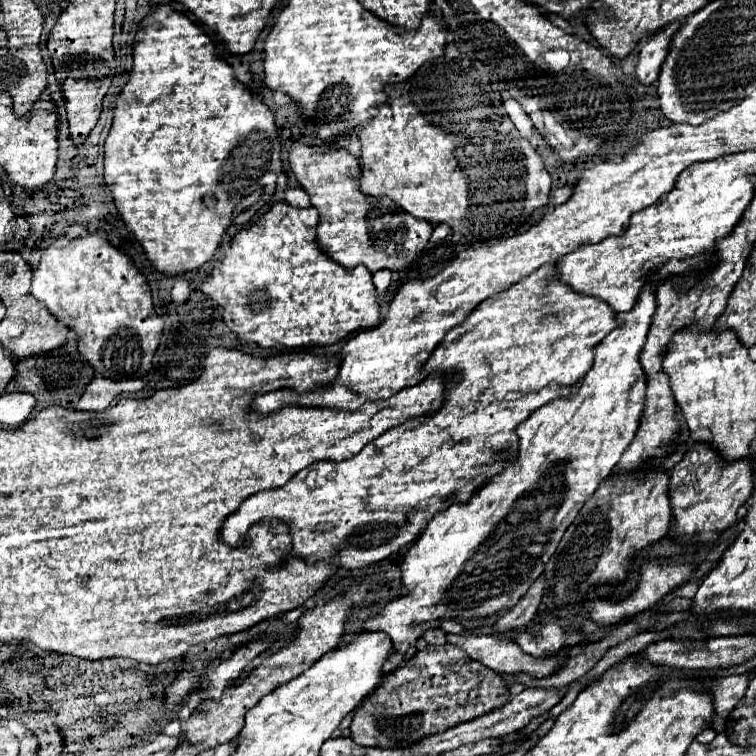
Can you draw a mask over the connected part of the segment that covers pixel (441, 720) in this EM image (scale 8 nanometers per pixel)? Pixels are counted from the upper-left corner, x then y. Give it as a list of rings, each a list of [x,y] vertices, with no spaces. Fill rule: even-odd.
[[[428,644],[428,646],[426,646],[424,650],[420,650],[420,652],[424,652],[424,654],[420,654],[420,656],[414,654],[412,658],[406,658],[400,668],[396,668],[396,670],[390,672],[390,674],[386,674],[382,686],[376,688],[370,696],[366,696],[364,702],[354,710],[354,720],[352,720],[352,724],[350,724],[350,738],[352,738],[356,744],[360,744],[360,746],[380,746],[380,748],[404,748],[404,746],[410,746],[412,742],[416,742],[416,738],[420,740],[420,738],[426,736],[426,734],[444,732],[444,730],[448,730],[448,728],[452,728],[452,726],[456,726],[456,724],[460,724],[460,722],[468,722],[468,720],[472,720],[472,718],[482,716],[482,714],[488,712],[488,710],[500,708],[500,706],[504,706],[504,704],[510,700],[510,694],[508,694],[508,688],[506,688],[506,682],[502,680],[502,676],[496,674],[494,670],[488,670],[484,664],[480,664],[480,662],[476,662],[476,660],[472,660],[472,658],[468,658],[468,654],[464,654],[464,650],[460,650],[460,648],[452,646],[452,644],[444,644],[444,646]]]

